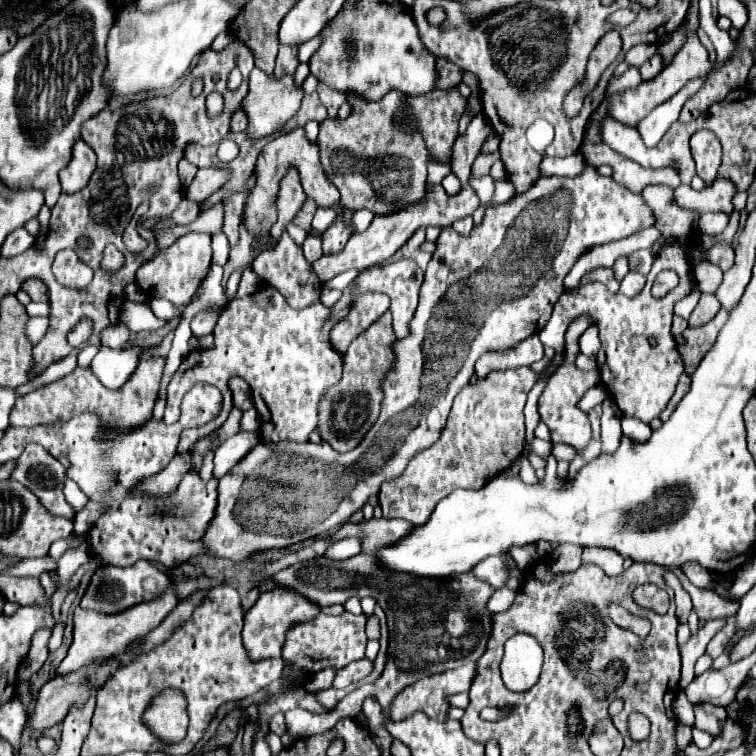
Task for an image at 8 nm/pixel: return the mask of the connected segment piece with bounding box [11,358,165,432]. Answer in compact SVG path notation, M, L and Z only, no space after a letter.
M141 358L131 380L117 392L103 388L101 382L91 372L91 368L77 366L71 374L63 376L61 380L45 384L37 390L29 392L27 396L19 398L11 410L11 426L29 428L29 426L37 426L37 424L53 424L57 420L67 420L75 414L93 412L93 414L101 416L101 424L107 430L117 430L117 432L131 430L135 426L143 424L151 416L155 396L159 390L159 382L161 382L161 374L163 374L163 366L165 366L165 360L161 360L161 358Z

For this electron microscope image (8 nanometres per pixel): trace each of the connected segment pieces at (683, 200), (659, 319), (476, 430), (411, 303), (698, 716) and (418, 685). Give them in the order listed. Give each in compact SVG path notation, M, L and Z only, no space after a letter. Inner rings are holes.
M717 178L717 182L705 190L694 190L690 185L681 184L675 188L675 202L679 208L701 212L725 212L733 210L733 196L737 194L735 184L727 178Z
M659 254L657 260L653 262L651 272L647 274L647 286L635 298L625 298L619 292L611 294L599 282L589 282L587 286L581 286L575 292L563 292L553 308L551 320L547 322L543 332L539 332L539 338L545 346L551 346L557 354L563 354L565 352L563 336L567 332L567 326L575 318L587 316L591 324L599 328L601 350L597 354L597 366L605 390L613 394L613 402L619 406L623 416L633 416L643 422L649 422L657 418L661 410L667 406L669 398L675 392L679 376L683 374L683 360L677 352L677 344L671 334L671 318L675 302L679 302L691 292L693 280L689 274L691 274L689 262L673 260L673 256ZM661 270L675 270L679 274L679 286L673 288L665 298L657 300L651 296L651 286ZM649 336L657 340L655 348L649 344L647 340Z
M531 368L493 370L485 378L477 378L475 384L461 388L441 438L427 450L415 454L399 478L381 486L379 506L383 508L383 518L403 518L413 526L423 526L437 502L449 492L455 488L483 488L491 478L507 470L523 452L523 406L541 376L543 372Z
M399 260L399 262L389 262L383 268L369 268L363 270L357 278L357 294L365 294L365 292L383 292L391 298L391 314L393 314L393 328L397 338L407 338L409 332L409 322L415 314L415 306L419 300L419 290L423 284L423 270L413 262L413 260Z
M697 704L695 706L695 728L709 732L713 738L717 738L727 722L727 712L721 706L713 704Z
M475 664L461 666L443 674L433 674L407 686L391 702L391 720L401 720L411 716L411 712L425 712L429 718L447 720L447 696L457 692L467 692L471 688L471 678L475 678Z

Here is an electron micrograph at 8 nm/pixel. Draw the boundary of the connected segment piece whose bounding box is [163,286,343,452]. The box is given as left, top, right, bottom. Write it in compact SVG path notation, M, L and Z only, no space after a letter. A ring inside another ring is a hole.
M259 286L255 294L229 302L213 332L215 346L211 350L189 352L169 384L167 408L163 416L167 424L179 420L183 394L187 394L195 382L207 382L219 388L223 394L223 410L215 422L183 430L179 452L189 452L199 438L205 438L209 432L213 432L213 428L219 428L227 420L231 410L227 380L233 376L245 378L251 386L255 406L263 416L261 434L265 442L307 442L309 434L317 428L317 404L321 396L341 378L341 354L331 346L329 336L321 334L321 328L329 318L331 310L321 302L315 302L303 310L293 310L283 294L273 286ZM259 396L263 398L265 406L259 404Z

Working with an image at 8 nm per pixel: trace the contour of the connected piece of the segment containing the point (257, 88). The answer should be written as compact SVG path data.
M253 68L249 74L249 94L245 96L245 100L241 102L241 108L247 112L249 116L249 128L247 128L247 136L251 140L269 136L273 132L277 132L279 128L283 128L283 124L299 110L301 104L301 92L299 88L293 84L291 78L281 78L281 80L271 80L267 74L263 74L259 68Z

